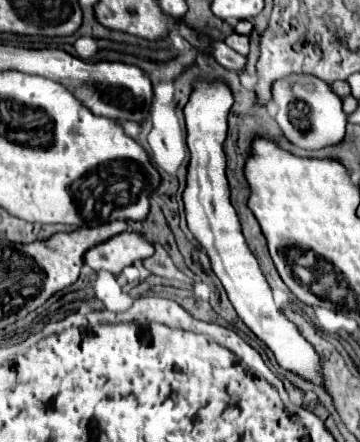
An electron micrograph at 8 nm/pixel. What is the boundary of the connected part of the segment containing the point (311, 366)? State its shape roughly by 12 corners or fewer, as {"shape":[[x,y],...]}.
{"shape":[[198,77],[184,107],[188,229],[238,317],[280,367],[322,383],[276,309],[230,205],[222,145],[234,97]]}

